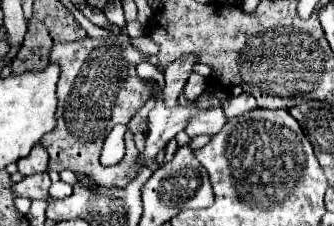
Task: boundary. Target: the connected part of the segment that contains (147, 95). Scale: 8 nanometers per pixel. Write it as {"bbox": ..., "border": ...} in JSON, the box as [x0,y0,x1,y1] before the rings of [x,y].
{"bbox":[40,32,154,188],"border":[[[124,32],[118,34],[108,34],[104,38],[82,38],[82,40],[74,40],[74,42],[64,42],[64,44],[56,44],[52,48],[50,54],[50,62],[56,62],[62,66],[62,74],[58,80],[58,110],[56,116],[58,118],[58,126],[54,132],[42,136],[40,144],[44,148],[48,148],[50,154],[50,170],[72,170],[78,176],[80,184],[88,184],[88,186],[116,186],[116,188],[126,188],[126,184],[130,180],[126,180],[126,172],[130,172],[130,168],[134,168],[134,160],[138,160],[138,150],[134,146],[134,138],[132,132],[126,132],[126,154],[124,158],[110,168],[104,168],[100,164],[100,150],[104,144],[106,134],[116,126],[116,124],[128,124],[132,120],[132,116],[154,96],[154,80],[144,80],[136,74],[136,66],[140,62],[144,62],[146,56],[132,46],[130,36]]]}

